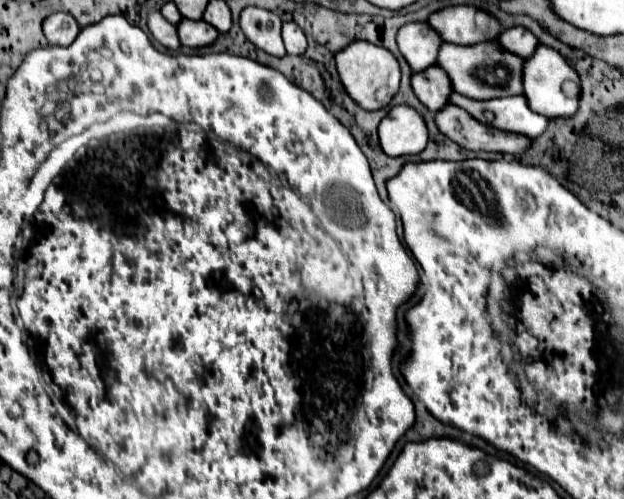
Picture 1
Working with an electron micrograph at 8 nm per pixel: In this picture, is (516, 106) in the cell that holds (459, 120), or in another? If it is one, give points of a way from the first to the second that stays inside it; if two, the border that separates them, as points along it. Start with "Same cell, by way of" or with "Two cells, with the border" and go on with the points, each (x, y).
Two cells, with the border (450, 102), (468, 111), (468, 114), (471, 114), (477, 121), (496, 127), (496, 130), (521, 134)

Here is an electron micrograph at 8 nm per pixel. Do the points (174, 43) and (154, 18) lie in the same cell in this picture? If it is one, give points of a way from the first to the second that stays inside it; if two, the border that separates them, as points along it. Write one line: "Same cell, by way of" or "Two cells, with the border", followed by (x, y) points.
Same cell, by way of (160, 33)

